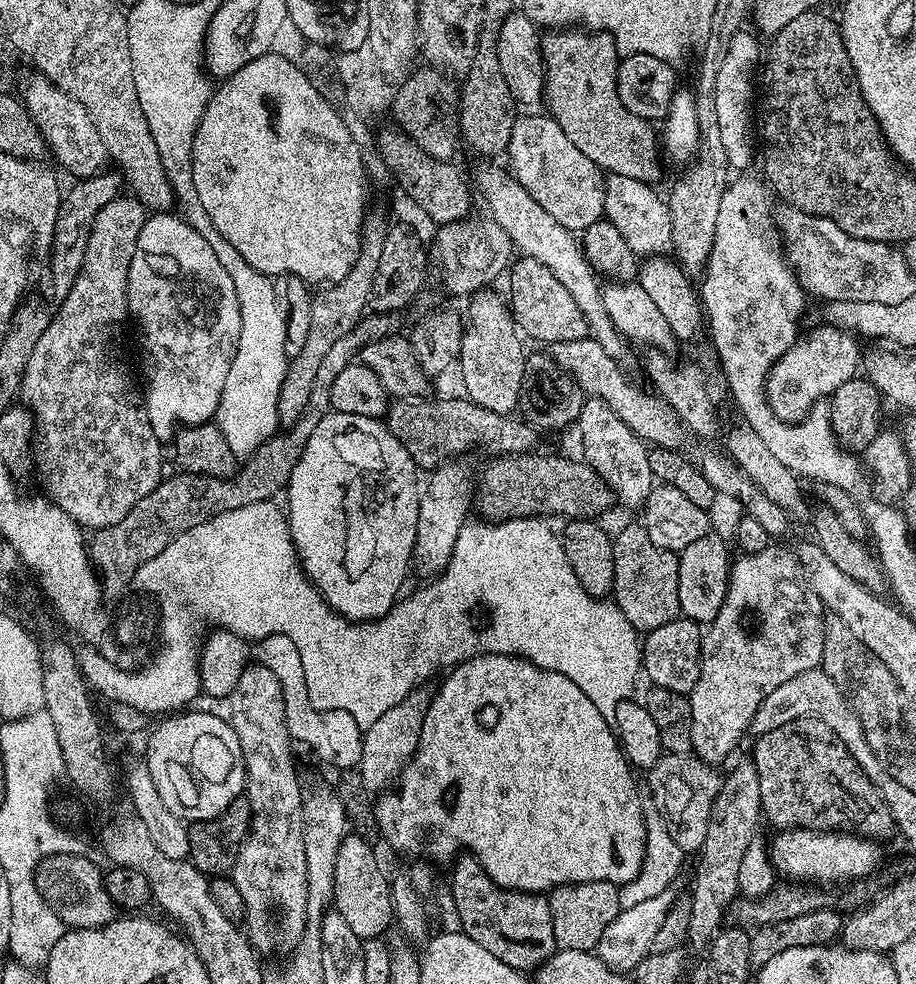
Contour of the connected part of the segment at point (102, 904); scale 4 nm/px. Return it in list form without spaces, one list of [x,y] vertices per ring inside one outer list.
[[[58,854],[47,856],[36,867],[36,886],[53,910],[62,918],[69,928],[101,928],[104,924],[117,919],[118,905],[109,894],[104,884],[105,873],[92,860],[87,860],[84,854]]]

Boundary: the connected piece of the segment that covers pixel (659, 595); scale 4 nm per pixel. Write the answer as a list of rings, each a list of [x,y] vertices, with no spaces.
[[[639,523],[628,524],[612,541],[614,582],[611,595],[617,608],[626,614],[637,633],[647,634],[681,615],[678,602],[678,566],[680,557],[673,549],[654,546],[650,534]]]

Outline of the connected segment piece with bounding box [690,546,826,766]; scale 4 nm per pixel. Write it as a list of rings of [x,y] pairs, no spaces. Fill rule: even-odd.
[[[769,546],[766,550],[758,550],[758,554],[741,555],[739,559],[737,564],[735,561],[731,565],[722,610],[718,610],[718,614],[703,633],[700,673],[690,694],[691,751],[697,760],[713,766],[720,766],[735,750],[736,743],[744,736],[744,731],[747,733],[751,729],[754,714],[762,706],[762,702],[774,690],[778,690],[782,682],[811,668],[821,667],[820,659],[824,649],[826,624],[822,616],[820,620],[821,609],[802,579],[802,569],[797,564],[795,555],[784,548]]]

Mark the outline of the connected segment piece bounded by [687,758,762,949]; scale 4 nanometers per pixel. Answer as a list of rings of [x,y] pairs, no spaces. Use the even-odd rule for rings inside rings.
[[[744,758],[741,764],[733,766],[729,776],[723,777],[720,793],[716,796],[716,804],[710,814],[706,838],[698,853],[700,865],[696,868],[696,877],[693,878],[690,889],[692,905],[687,938],[689,945],[703,949],[721,931],[724,911],[731,906],[732,899],[734,904],[740,892],[738,866],[742,866],[742,854],[746,854],[746,846],[758,830],[756,823],[761,823],[761,820],[758,770],[751,759]]]

